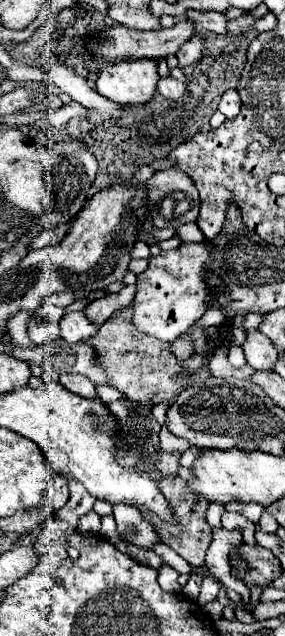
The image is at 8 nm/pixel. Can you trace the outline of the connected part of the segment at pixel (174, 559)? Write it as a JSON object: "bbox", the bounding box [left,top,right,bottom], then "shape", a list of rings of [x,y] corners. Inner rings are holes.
{"bbox":[156,545,192,574],"shape":[[[160,545],[160,549],[156,549],[162,557],[164,557],[164,561],[168,561],[170,563],[170,567],[172,569],[176,569],[178,573],[184,574],[184,573],[192,573],[192,567],[191,565],[186,561],[186,559],[183,559],[176,553],[176,551],[172,551],[168,545]]]}

